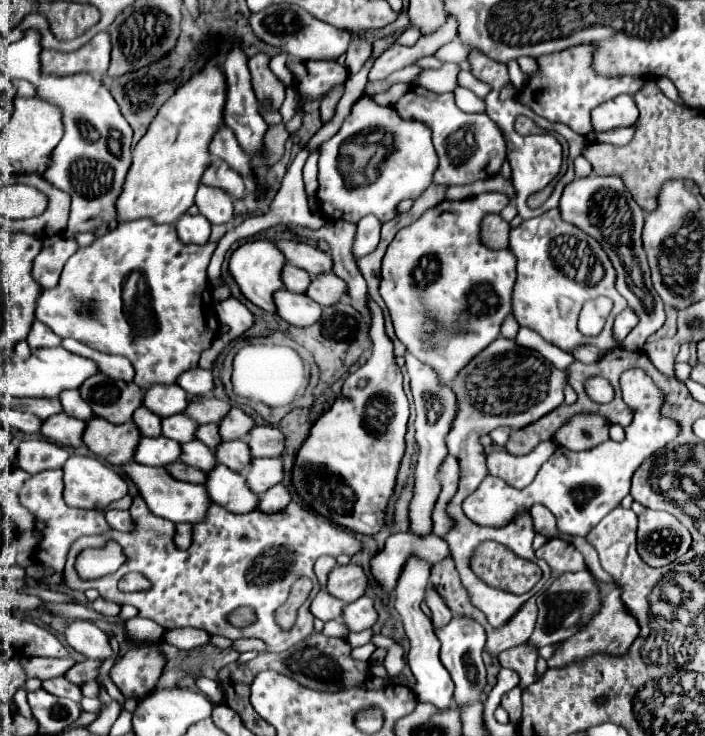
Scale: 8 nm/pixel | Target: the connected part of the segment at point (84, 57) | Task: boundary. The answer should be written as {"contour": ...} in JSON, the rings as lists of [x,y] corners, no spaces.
{"contour":[[[98,33],[88,41],[84,47],[72,51],[72,53],[60,53],[60,51],[42,51],[40,55],[42,69],[50,75],[72,75],[72,73],[90,73],[102,77],[110,63],[110,35]]]}

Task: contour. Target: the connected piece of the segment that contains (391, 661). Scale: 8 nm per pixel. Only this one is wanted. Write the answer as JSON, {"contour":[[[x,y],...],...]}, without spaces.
{"contour":[[[376,633],[372,637],[372,643],[378,647],[386,647],[386,659],[384,659],[384,667],[386,667],[386,681],[390,683],[394,677],[398,677],[406,665],[405,652],[396,641],[392,641],[390,637],[384,637],[380,633]]]}

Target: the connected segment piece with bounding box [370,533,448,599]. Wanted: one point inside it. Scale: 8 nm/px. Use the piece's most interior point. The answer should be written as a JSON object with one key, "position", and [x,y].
{"position":[386,567]}

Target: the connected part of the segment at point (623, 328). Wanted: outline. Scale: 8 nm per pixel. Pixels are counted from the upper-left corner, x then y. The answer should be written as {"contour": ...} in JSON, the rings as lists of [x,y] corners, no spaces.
{"contour":[[[624,309],[616,319],[614,319],[614,337],[616,343],[622,343],[624,337],[634,329],[634,325],[638,323],[638,317],[632,309]]]}

